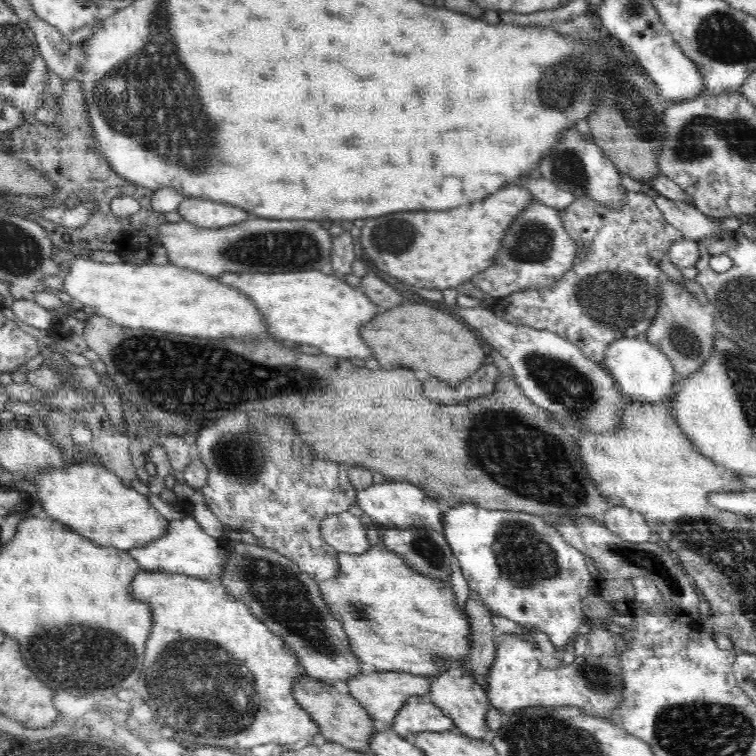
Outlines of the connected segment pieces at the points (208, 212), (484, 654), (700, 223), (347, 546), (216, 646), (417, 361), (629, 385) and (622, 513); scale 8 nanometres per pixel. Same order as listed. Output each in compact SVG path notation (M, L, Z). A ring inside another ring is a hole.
M186 197L177 208L182 220L201 227L223 227L244 222L250 214L238 206L211 199Z
M469 598L465 602L465 614L469 615L473 627L468 669L475 676L484 679L490 674L498 646L494 639L498 634L492 625L493 614L490 614L489 608L483 602Z
M652 193L658 209L664 213L668 221L676 230L683 234L683 238L698 240L706 236L720 236L726 231L716 222L715 217L700 212L696 206L684 202L674 202L665 196Z
M344 511L326 517L321 523L322 538L339 553L364 554L371 545L360 517Z
M139 570L133 580L132 595L153 607L153 625L145 648L146 662L135 684L136 693L148 706L154 706L158 716L170 722L174 730L196 736L180 740L194 742L194 746L252 748L266 742L292 744L321 733L321 727L293 695L293 686L304 676L300 659L281 635L274 634L243 602L228 594L221 582Z
M405 300L394 308L383 310L372 321L367 321L361 326L360 333L372 347L373 356L382 370L409 368L422 378L432 375L450 385L469 378L482 367L484 360L490 361L474 332L458 322L456 316L432 303L426 305Z
M644 337L620 338L606 349L602 365L632 402L666 403L675 392L679 379L673 363L657 346Z
M613 506L609 513L604 513L600 520L604 520L606 528L624 540L633 543L643 543L650 540L651 528L640 513L622 506Z

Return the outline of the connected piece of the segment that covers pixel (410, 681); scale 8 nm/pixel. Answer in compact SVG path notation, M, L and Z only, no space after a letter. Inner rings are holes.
M372 670L371 672L363 672L360 676L354 677L346 683L348 685L347 692L358 700L373 720L381 720L388 727L391 727L398 711L405 705L406 701L411 697L428 697L433 681L431 677L410 674L410 672Z

